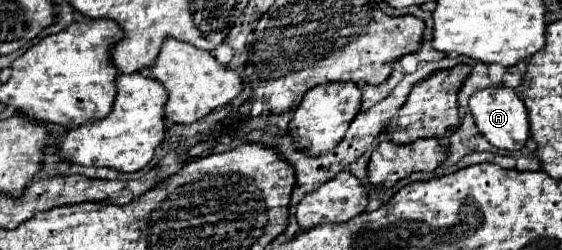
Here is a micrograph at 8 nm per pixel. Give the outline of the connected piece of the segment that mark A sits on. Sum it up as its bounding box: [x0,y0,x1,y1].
[468,85,530,151]

